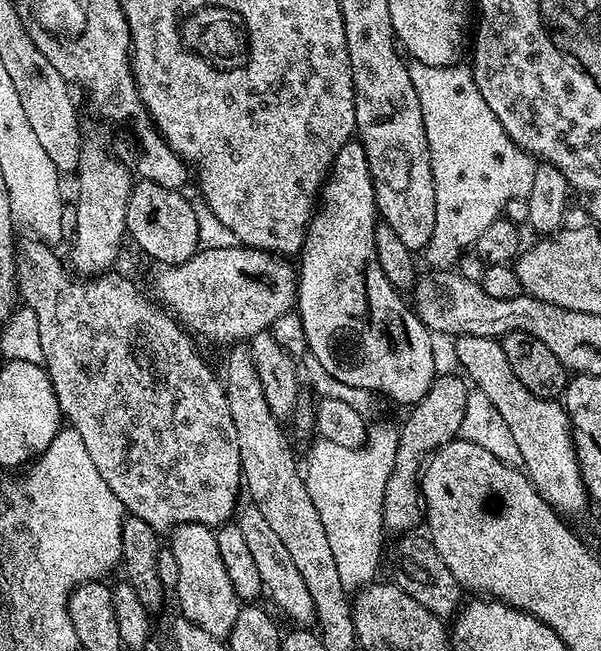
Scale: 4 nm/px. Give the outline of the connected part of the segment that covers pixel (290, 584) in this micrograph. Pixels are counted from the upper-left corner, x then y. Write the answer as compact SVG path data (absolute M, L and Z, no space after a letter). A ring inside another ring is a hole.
M248 502L243 508L244 505L235 513L234 522L242 530L242 538L258 566L258 578L262 578L264 592L272 595L273 602L293 620L293 625L311 625L310 622L317 619L314 598L310 590L306 590L306 582L302 582L302 574L298 574L298 566L294 566L286 545L279 540L278 534L274 534L274 530L266 523L266 518L262 518L258 506Z

